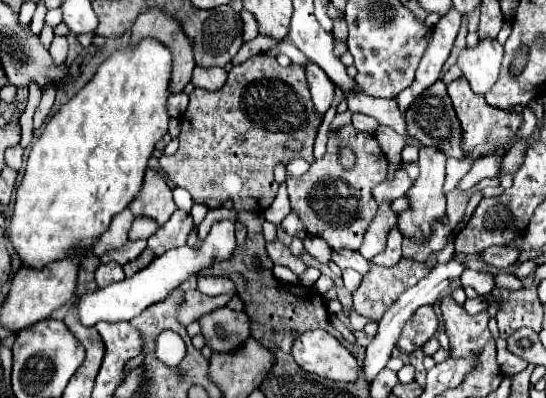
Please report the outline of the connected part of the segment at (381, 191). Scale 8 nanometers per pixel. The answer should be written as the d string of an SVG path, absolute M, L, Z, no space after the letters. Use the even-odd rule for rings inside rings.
M400 169L392 181L388 181L388 183L384 181L374 189L374 197L378 203L382 199L398 199L410 189L410 185L412 185L412 179L408 177L408 173L404 169Z

